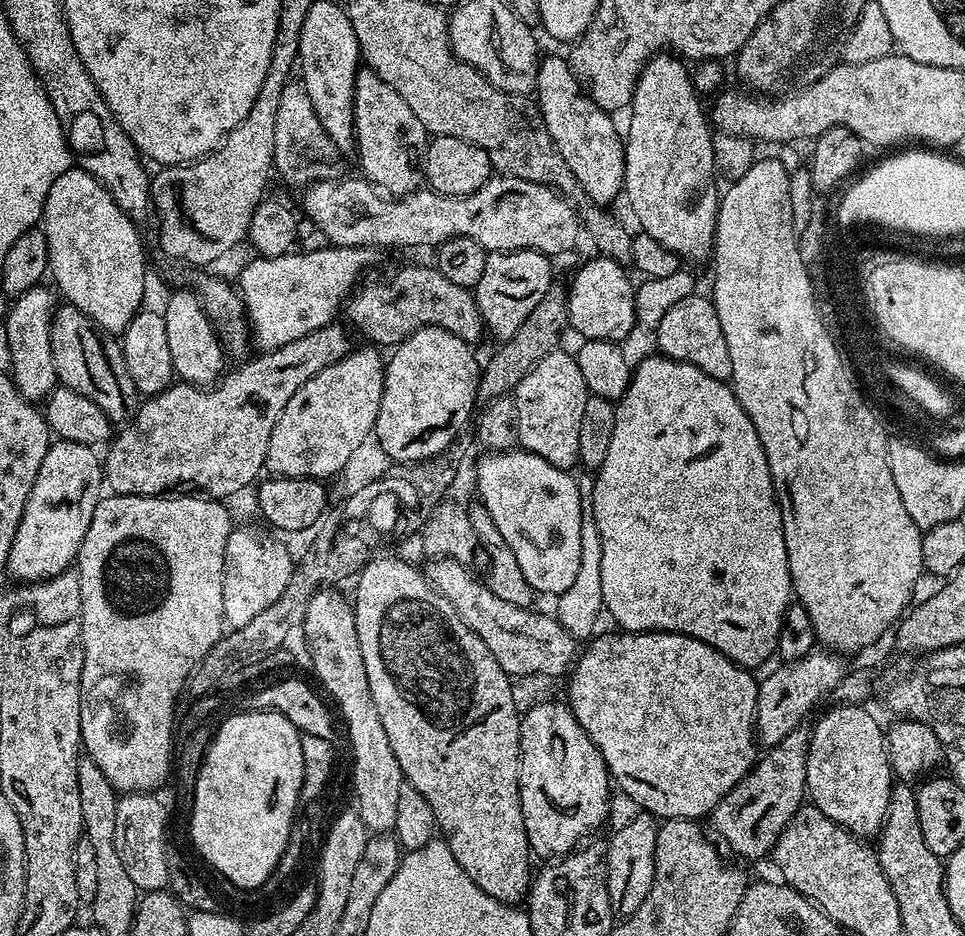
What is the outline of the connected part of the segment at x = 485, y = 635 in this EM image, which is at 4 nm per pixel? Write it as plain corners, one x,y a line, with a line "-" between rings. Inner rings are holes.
440,558
426,568
426,575
436,591
458,610
460,617
468,623
470,630
486,642
486,650
494,654
498,666
509,677
524,675
548,675
560,678
573,667
578,656
578,642
556,620
555,615
540,613
532,608
513,606
511,602
502,602
498,594
488,589
483,579
475,580
469,569
456,560

